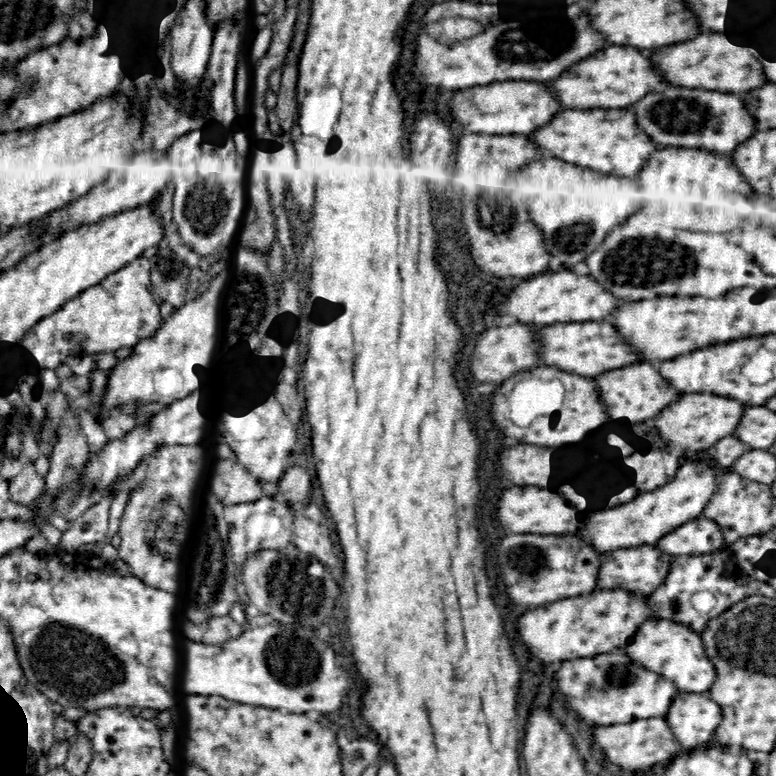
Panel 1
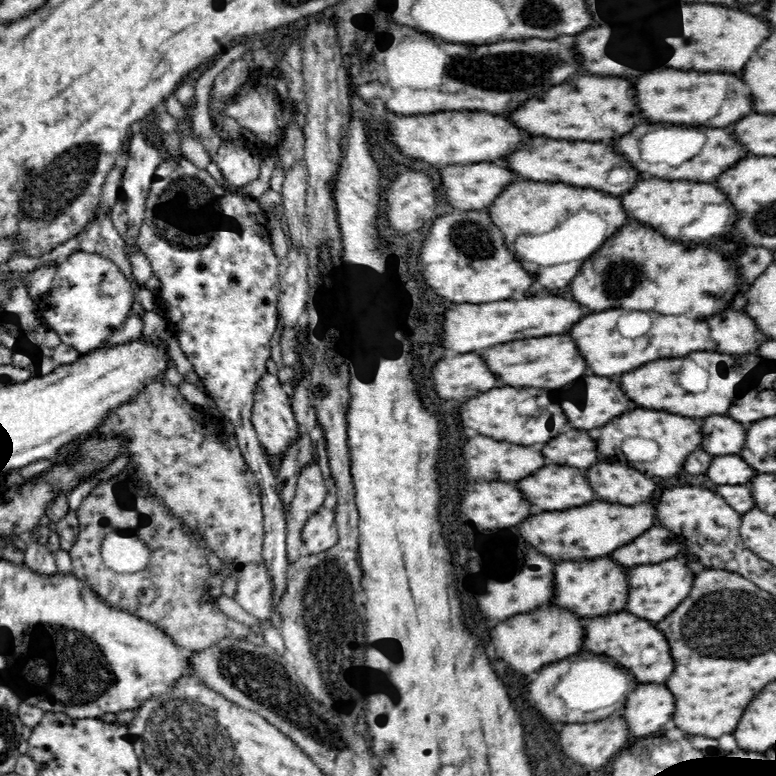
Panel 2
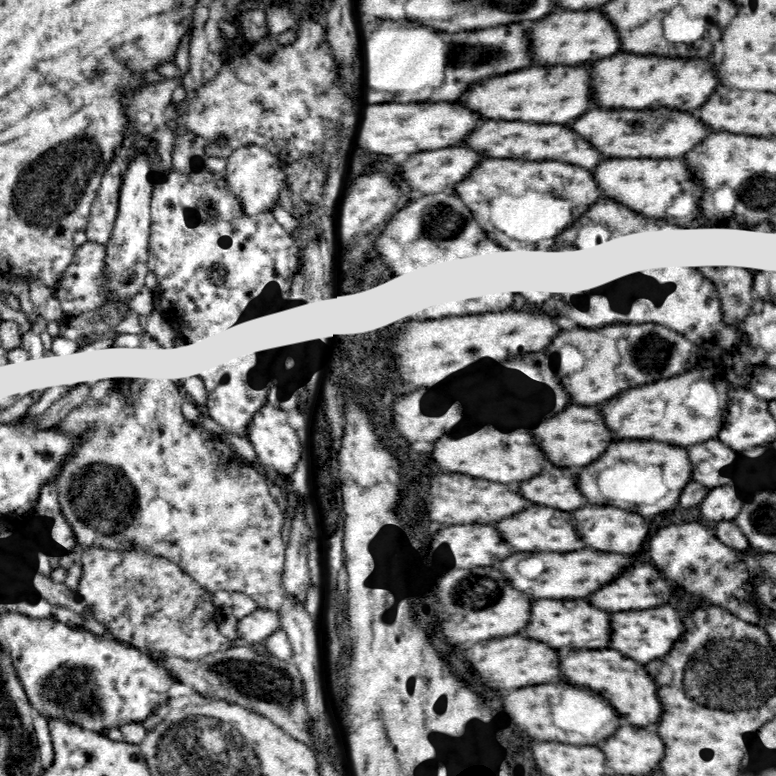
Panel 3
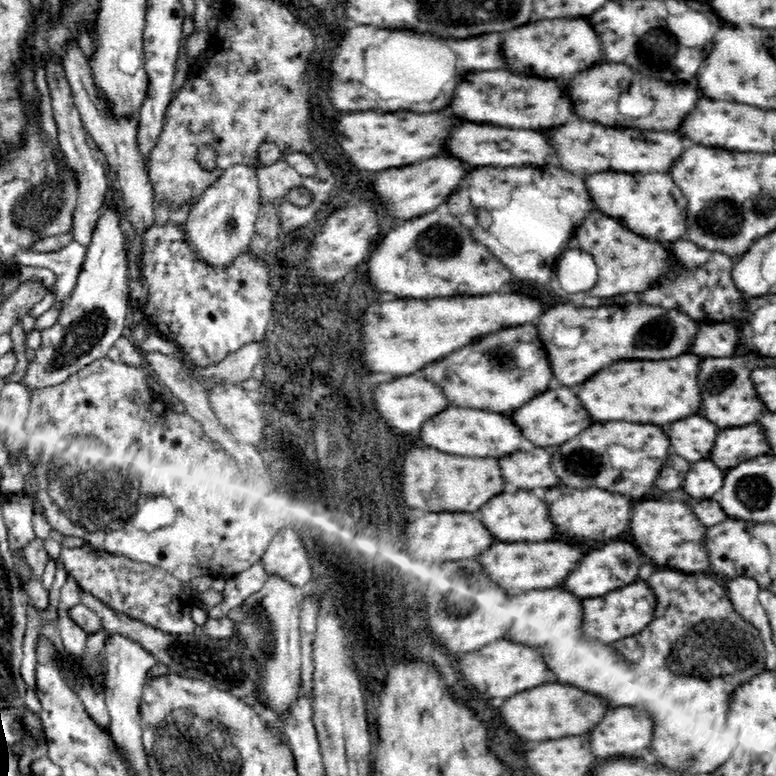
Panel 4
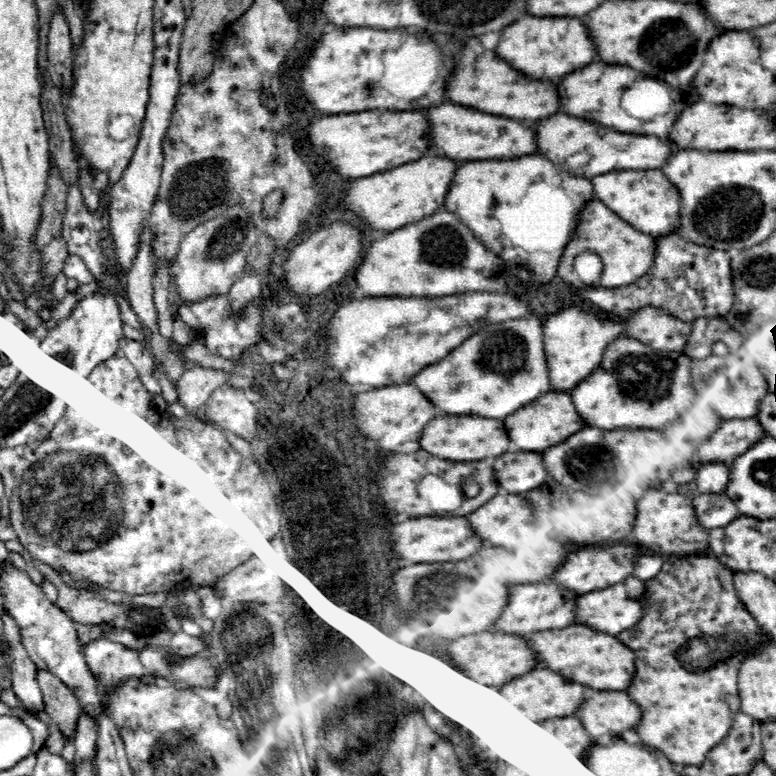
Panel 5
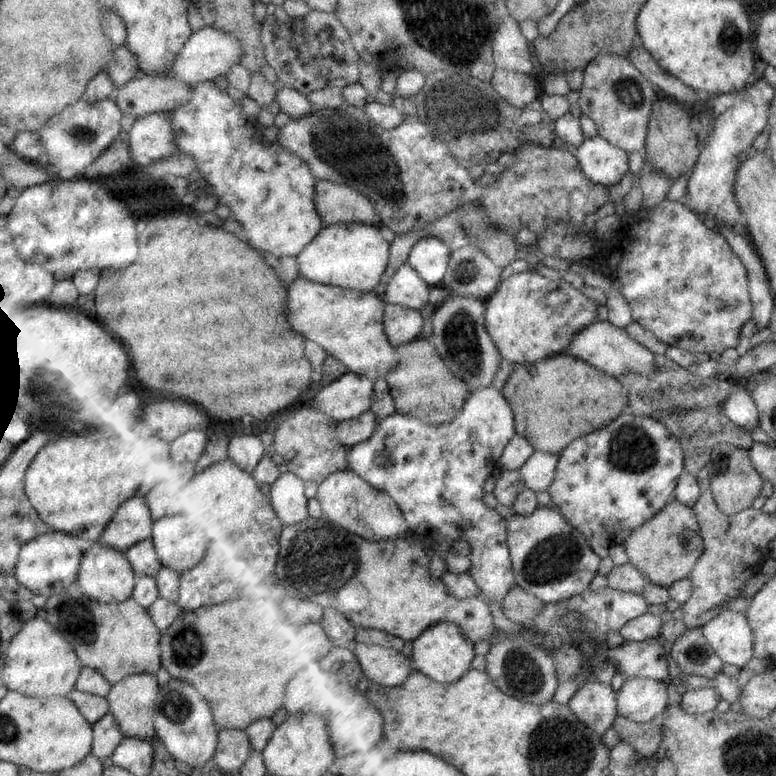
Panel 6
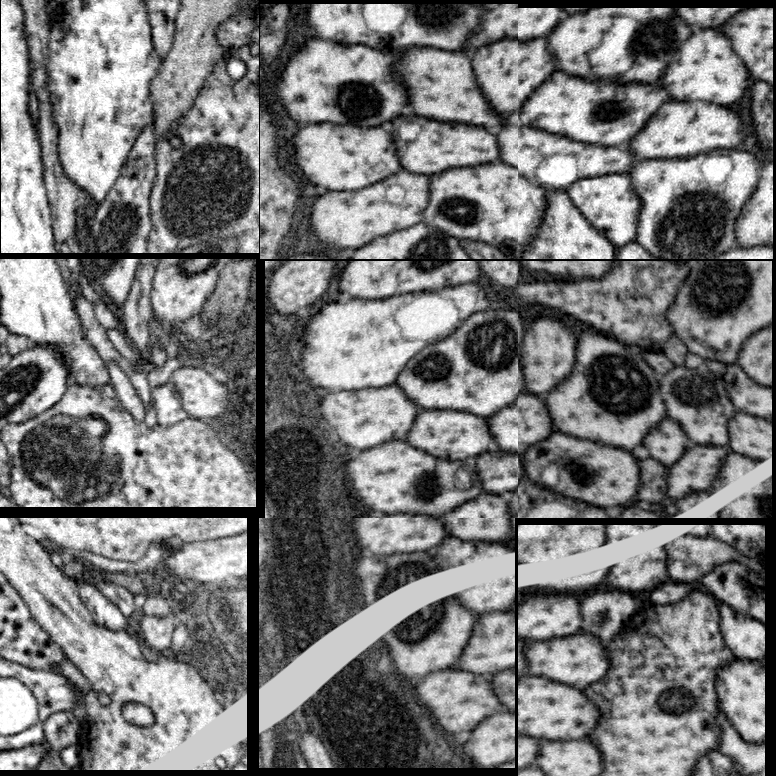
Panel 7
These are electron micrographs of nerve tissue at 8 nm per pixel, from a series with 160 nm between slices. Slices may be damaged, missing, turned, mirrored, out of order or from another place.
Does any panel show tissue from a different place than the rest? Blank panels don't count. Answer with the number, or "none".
6

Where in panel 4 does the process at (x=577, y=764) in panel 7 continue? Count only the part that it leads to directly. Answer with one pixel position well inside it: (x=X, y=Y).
(x=623, y=730)

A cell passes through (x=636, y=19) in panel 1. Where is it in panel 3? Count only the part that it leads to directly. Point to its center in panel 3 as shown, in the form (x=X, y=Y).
(x=572, y=38)

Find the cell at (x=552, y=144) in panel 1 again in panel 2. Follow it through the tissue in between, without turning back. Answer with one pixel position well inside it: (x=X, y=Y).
(x=584, y=164)

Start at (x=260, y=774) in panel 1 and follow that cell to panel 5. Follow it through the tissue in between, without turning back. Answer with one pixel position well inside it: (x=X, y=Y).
(x=190, y=765)

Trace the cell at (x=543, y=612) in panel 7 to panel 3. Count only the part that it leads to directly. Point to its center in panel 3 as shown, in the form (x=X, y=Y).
(x=644, y=587)

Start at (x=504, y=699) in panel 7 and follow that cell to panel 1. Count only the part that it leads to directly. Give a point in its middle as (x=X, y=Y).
(x=674, y=652)

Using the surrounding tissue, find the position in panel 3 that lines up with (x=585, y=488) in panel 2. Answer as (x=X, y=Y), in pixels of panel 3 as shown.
(x=589, y=523)

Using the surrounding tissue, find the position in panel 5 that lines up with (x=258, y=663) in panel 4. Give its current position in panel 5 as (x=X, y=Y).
(x=243, y=670)

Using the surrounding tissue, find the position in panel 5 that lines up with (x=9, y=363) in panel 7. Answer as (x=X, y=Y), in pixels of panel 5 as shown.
(x=4, y=396)

